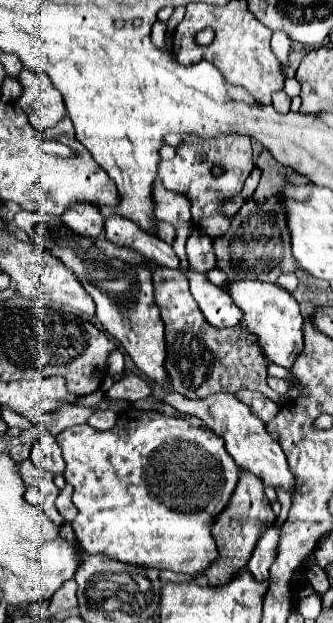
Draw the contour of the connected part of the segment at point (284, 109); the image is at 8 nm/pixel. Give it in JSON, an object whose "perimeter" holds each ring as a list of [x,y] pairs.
{"perimeter":[[[277,91],[273,93],[273,107],[279,111],[279,113],[289,113],[289,105],[291,105],[291,99],[285,91]]]}

